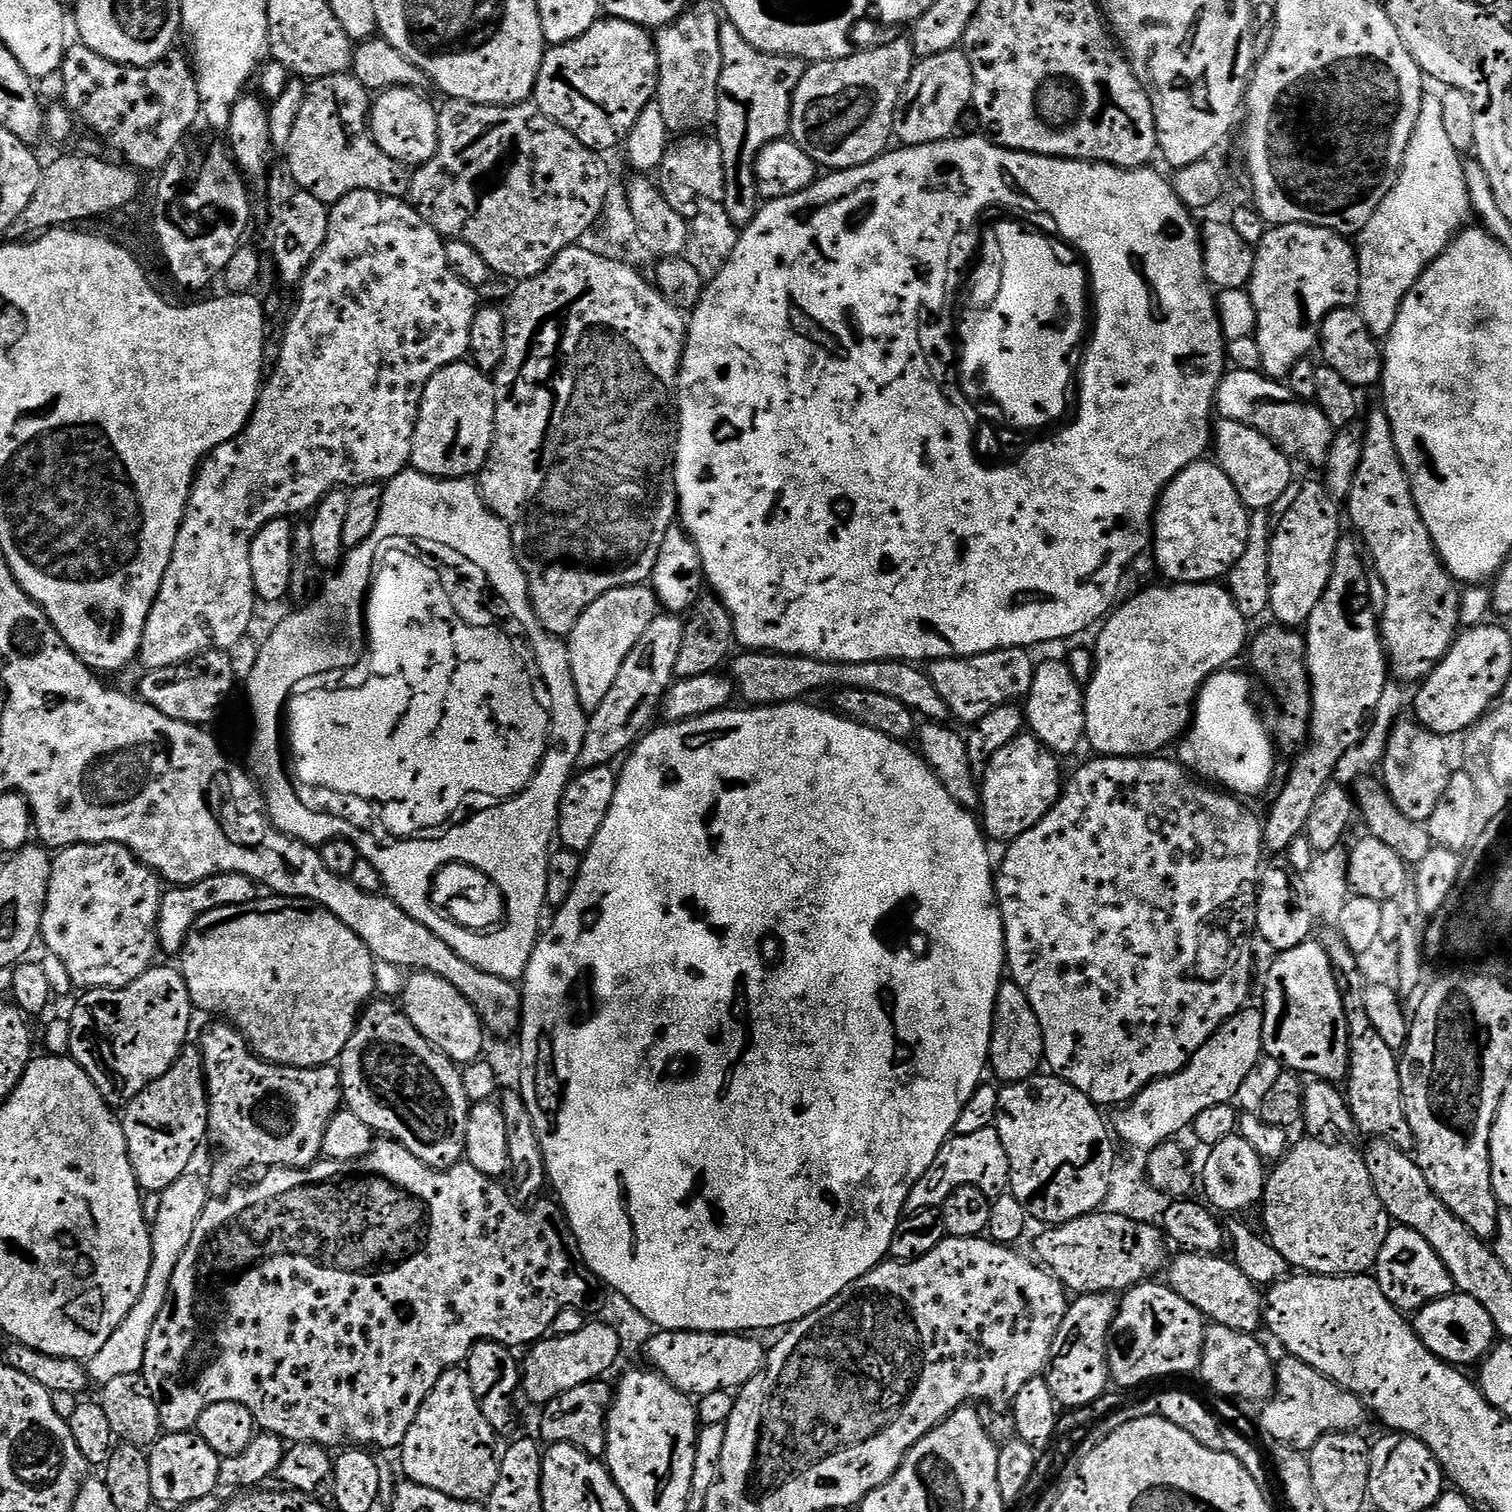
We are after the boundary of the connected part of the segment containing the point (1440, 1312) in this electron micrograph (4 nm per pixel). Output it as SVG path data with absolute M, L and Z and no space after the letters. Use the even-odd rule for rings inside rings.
M1451 1294L1431 1300L1414 1316L1416 1336L1439 1360L1453 1366L1483 1361L1498 1340L1496 1326L1482 1302L1470 1296Z

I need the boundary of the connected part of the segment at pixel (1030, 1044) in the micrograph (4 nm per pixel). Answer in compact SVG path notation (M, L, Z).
M1003 981L996 997L996 1016L990 1025L989 1061L1000 1082L1026 1080L1037 1075L1039 1064L1044 1060L1042 1026L1034 1014L1025 992L1015 981Z

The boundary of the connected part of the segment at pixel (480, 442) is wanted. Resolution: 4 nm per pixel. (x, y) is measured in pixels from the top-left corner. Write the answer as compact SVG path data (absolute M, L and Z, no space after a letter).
M463 360L444 367L427 383L411 443L411 467L443 479L470 478L483 471L496 433L495 381L475 363Z

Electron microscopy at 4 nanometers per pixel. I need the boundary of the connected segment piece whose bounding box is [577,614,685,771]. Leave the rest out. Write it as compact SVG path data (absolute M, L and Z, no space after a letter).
M658 614L650 622L650 626L644 632L642 638L638 640L635 648L628 654L624 664L622 664L614 683L610 687L610 691L607 692L606 697L597 710L589 715L586 741L583 742L577 765L581 771L607 767L613 763L612 760L622 753L622 755L625 755L635 745L638 734L628 729L630 722L641 702L643 710L646 712L650 711L653 705L655 707L663 699L664 694L673 683L675 677L675 675L673 676L674 670L677 670L679 667L684 629L685 623L683 619L673 614Z

